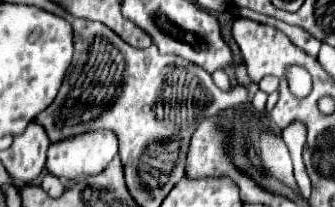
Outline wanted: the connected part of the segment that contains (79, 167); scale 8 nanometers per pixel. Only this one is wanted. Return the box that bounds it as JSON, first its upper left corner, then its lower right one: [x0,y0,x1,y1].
[46,132,118,178]

